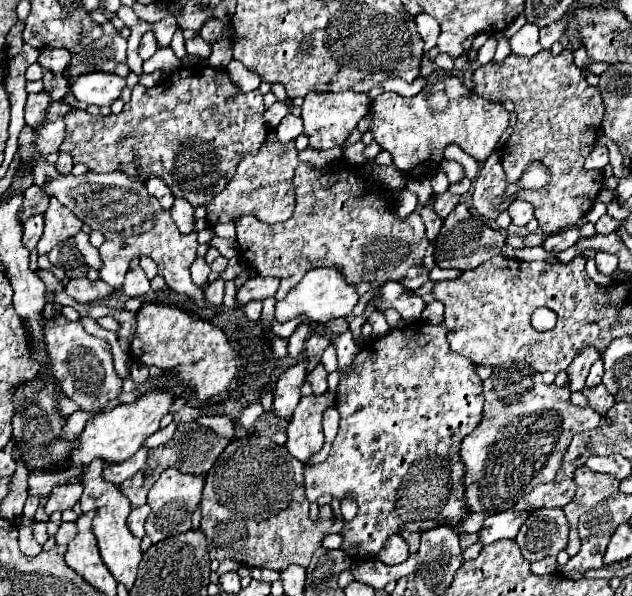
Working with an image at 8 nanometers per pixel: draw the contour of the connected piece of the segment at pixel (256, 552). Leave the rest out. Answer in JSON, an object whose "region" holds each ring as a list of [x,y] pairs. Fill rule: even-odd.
{"region":[[[250,435],[246,439],[232,441],[216,459],[214,467],[206,473],[206,487],[200,503],[200,531],[206,537],[210,559],[234,559],[248,567],[266,567],[274,571],[286,571],[286,567],[292,563],[308,567],[312,553],[322,545],[324,535],[334,524],[334,516],[330,505],[324,505],[319,508],[319,518],[310,520],[302,471],[304,465],[294,459],[286,447],[276,445],[270,437]]]}

